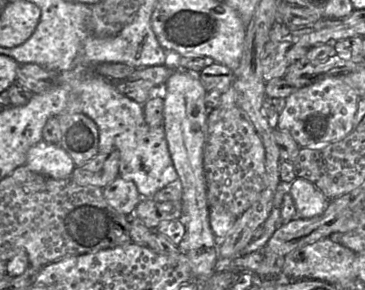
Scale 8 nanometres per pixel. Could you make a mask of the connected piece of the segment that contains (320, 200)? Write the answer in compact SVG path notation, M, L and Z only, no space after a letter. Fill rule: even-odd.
M296 178L289 185L289 193L294 201L297 217L312 218L322 215L330 204L328 199L312 183Z

